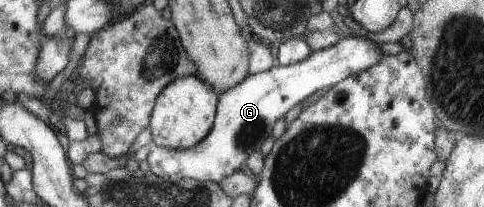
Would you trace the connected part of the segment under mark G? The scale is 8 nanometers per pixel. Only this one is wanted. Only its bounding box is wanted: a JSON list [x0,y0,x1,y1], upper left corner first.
[146,36,384,183]

